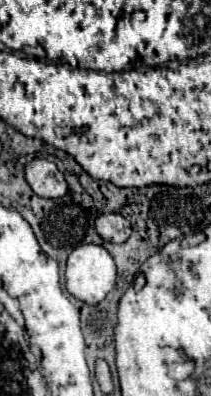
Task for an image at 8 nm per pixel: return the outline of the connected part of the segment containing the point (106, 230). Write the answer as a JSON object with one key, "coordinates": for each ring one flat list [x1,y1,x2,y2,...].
{"coordinates":[[101,214,95,220,97,234,115,244,123,244,131,236,131,224,121,216,121,214]]}

